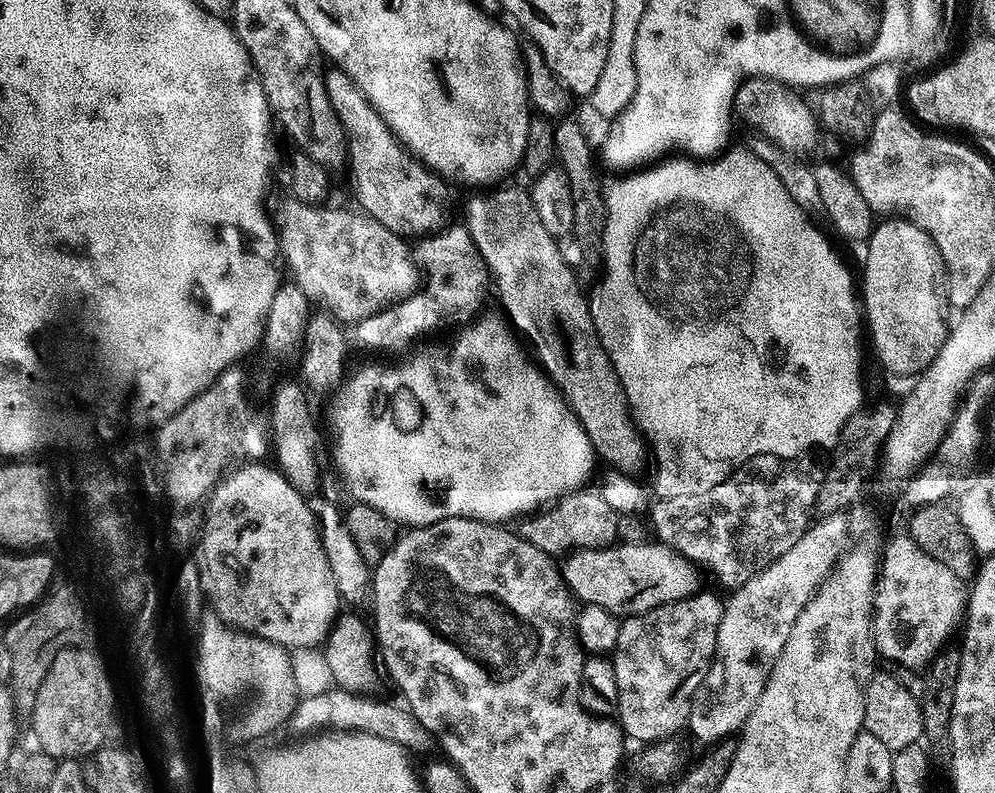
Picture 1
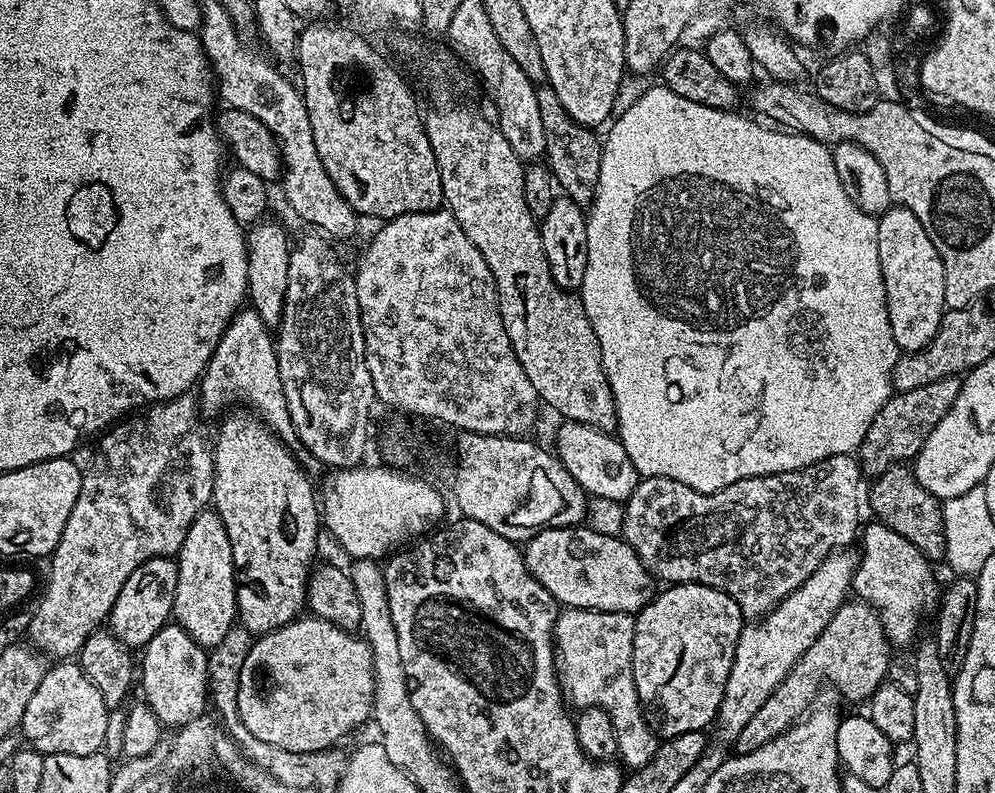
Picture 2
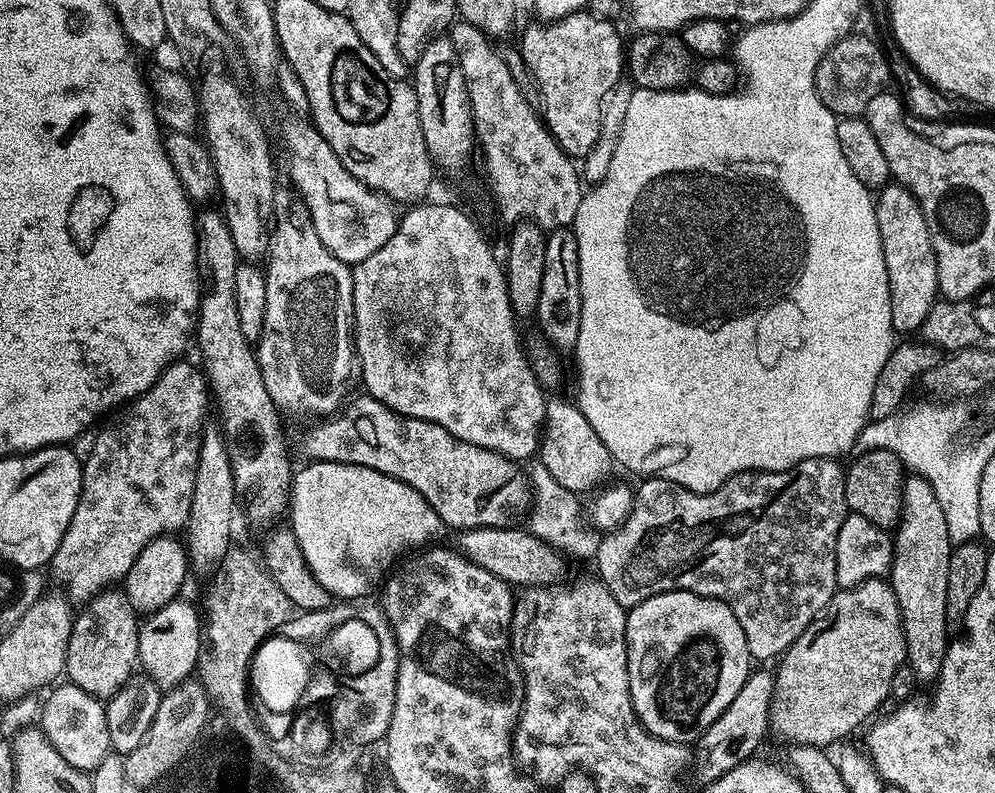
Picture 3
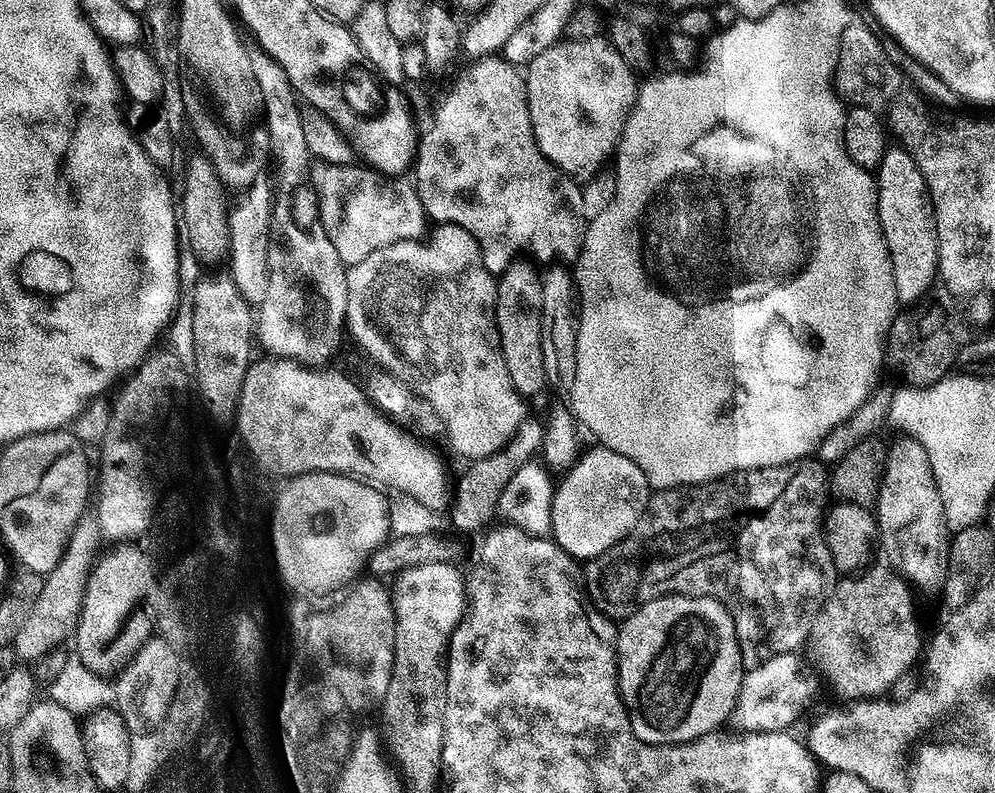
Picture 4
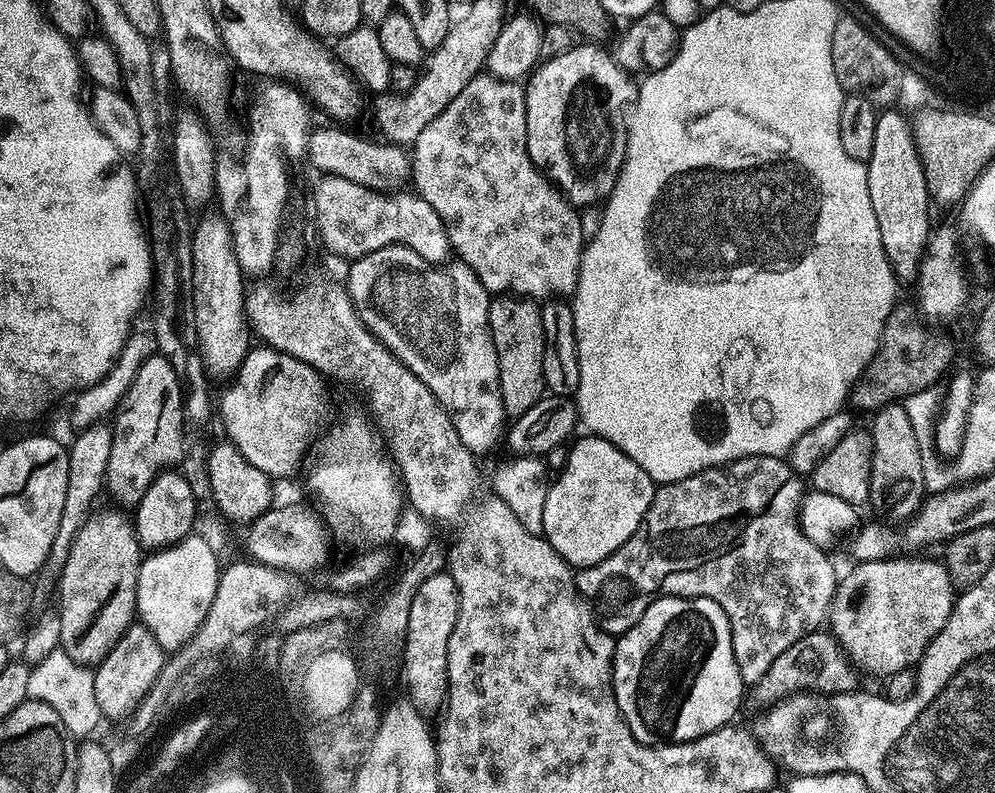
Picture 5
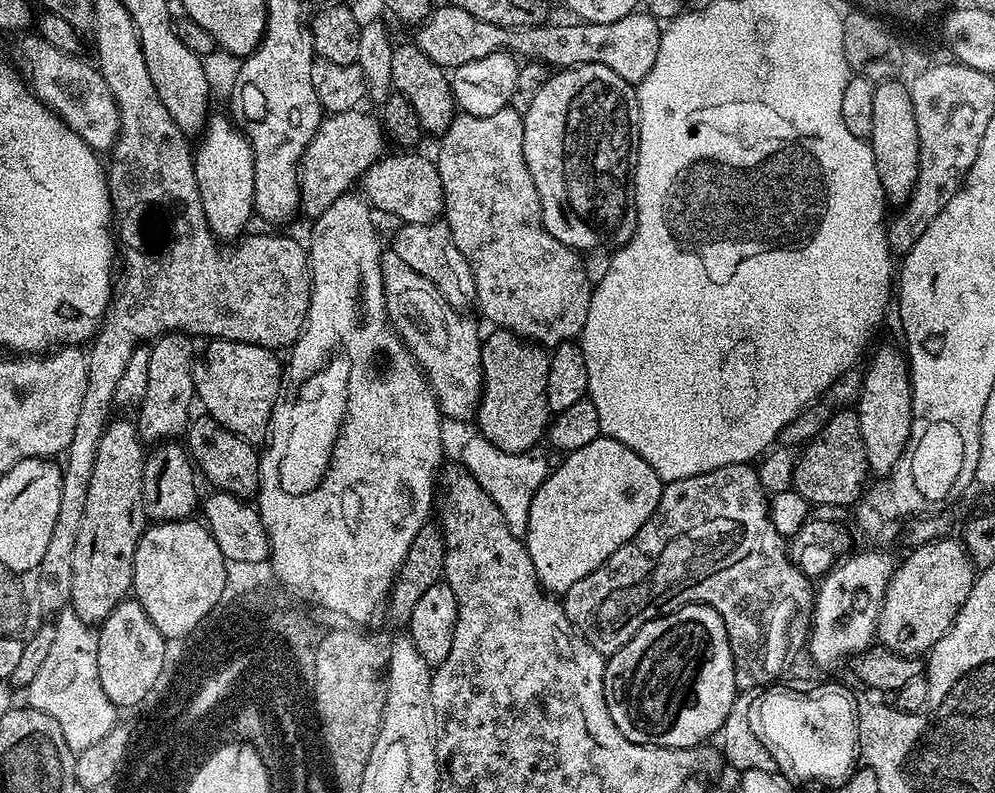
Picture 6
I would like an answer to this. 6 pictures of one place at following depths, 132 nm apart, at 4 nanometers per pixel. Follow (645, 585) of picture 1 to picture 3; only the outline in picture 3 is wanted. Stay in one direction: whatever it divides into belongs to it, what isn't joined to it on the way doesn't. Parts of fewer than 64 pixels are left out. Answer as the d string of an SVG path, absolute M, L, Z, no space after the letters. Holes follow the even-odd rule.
M482 527L465 531L461 536L463 553L476 565L490 570L510 586L549 587L555 585L564 570L563 555L547 541L538 538L526 528ZM518 585L518 586L517 586Z

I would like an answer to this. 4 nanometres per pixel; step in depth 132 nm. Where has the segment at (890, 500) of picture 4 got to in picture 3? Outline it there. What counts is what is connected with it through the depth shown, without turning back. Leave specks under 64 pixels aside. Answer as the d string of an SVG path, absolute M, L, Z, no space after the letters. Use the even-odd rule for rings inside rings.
M909 475L904 481L904 514L894 532L890 583L902 618L907 667L912 667L918 679L929 682L939 680L950 643L946 626L946 577L953 547L946 530L946 514L942 514L942 505L934 498L930 482Z

